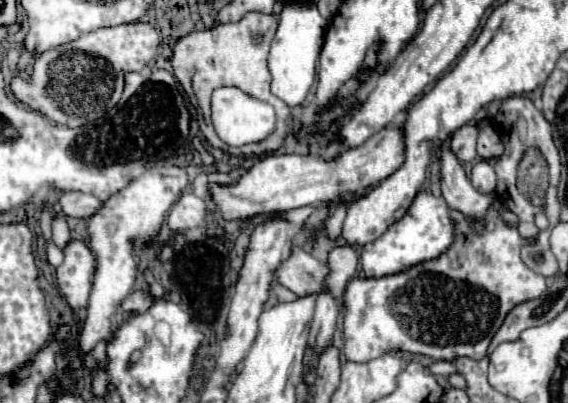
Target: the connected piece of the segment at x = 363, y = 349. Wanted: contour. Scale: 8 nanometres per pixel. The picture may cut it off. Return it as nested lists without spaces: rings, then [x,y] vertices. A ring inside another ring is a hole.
[[[489,208],[483,226],[471,226],[469,220],[455,210],[451,210],[451,218],[455,222],[455,242],[439,258],[421,262],[393,276],[353,278],[347,284],[341,304],[345,308],[343,354],[349,362],[369,362],[389,350],[423,354],[435,360],[457,360],[461,356],[481,360],[487,356],[487,346],[507,312],[521,302],[539,298],[547,290],[545,278],[527,268],[521,260],[519,252],[527,240],[521,238],[517,228],[505,226],[493,208]]]

